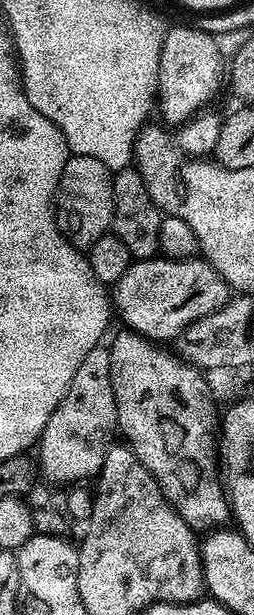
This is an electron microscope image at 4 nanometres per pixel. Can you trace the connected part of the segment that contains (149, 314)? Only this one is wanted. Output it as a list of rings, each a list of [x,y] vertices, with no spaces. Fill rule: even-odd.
[[[159,255],[143,261],[131,260],[128,271],[124,271],[124,275],[120,275],[120,279],[112,286],[112,309],[117,316],[118,313],[122,316],[123,326],[141,333],[150,341],[170,343],[183,327],[204,315],[212,315],[212,311],[224,307],[231,296],[229,283],[218,274],[216,267],[209,265],[205,257],[199,255],[188,259],[172,259]]]

